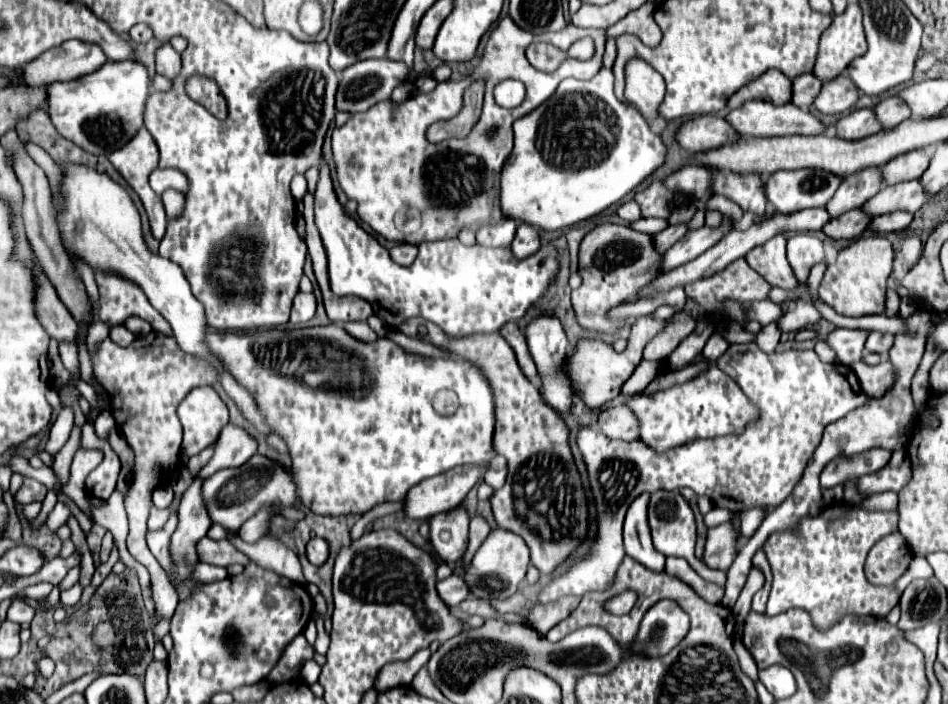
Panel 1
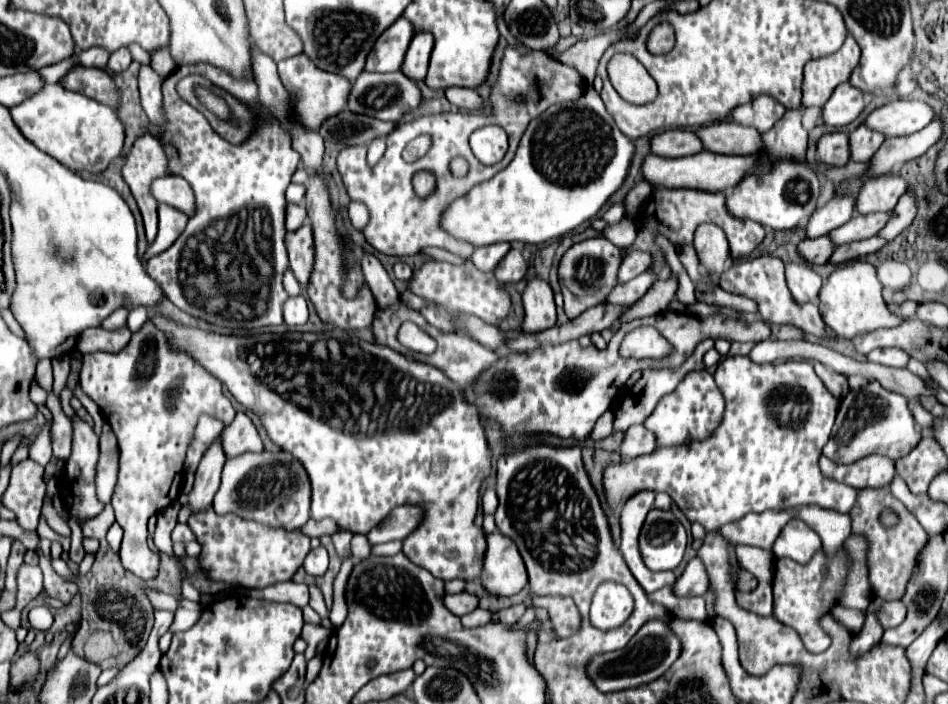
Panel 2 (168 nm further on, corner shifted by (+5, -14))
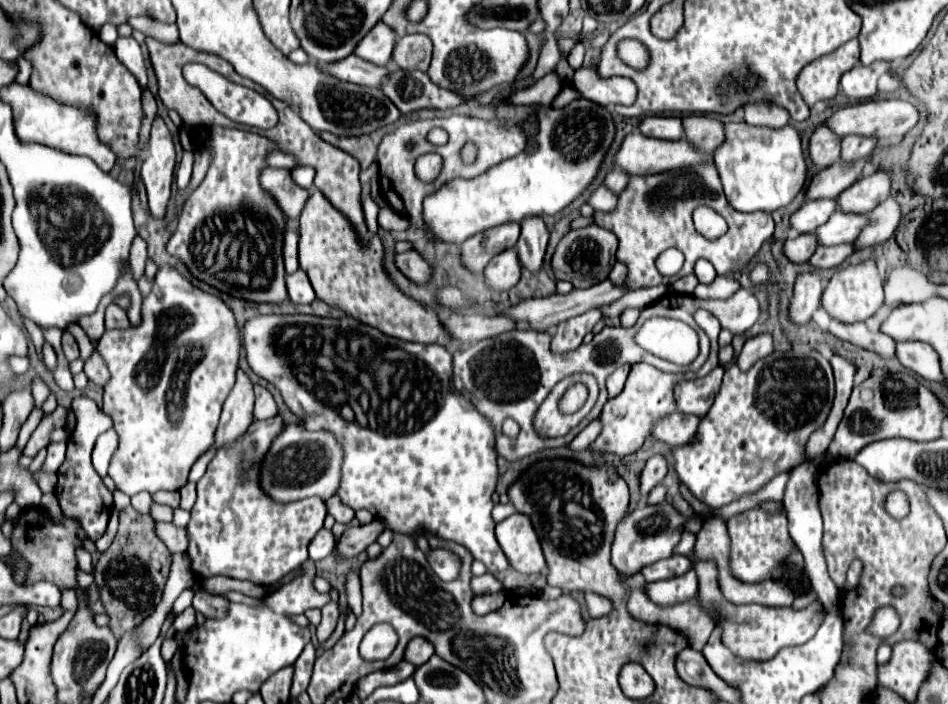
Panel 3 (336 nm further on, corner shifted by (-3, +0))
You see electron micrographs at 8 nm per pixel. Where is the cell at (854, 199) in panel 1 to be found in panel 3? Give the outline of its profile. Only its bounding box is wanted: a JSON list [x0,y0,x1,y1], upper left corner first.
[790,199,836,233]

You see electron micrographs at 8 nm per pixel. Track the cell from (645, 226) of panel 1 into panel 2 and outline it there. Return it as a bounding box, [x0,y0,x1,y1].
[602,219,636,249]

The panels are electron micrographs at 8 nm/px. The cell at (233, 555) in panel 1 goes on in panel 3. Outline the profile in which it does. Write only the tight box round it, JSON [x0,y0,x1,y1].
[150,505,172,523]

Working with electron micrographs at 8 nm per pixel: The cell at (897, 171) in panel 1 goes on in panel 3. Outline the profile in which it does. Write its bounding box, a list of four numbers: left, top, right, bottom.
[836,171,890,213]

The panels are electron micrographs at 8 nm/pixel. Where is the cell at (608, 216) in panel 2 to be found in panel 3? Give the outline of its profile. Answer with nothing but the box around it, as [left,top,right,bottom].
[586,187,616,211]

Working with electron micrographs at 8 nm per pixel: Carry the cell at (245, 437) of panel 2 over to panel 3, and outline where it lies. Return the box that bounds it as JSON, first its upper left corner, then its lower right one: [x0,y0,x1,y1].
[254,385,278,419]

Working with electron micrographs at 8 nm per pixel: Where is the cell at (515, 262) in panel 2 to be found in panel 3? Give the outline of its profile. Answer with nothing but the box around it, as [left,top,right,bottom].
[484,249,520,291]

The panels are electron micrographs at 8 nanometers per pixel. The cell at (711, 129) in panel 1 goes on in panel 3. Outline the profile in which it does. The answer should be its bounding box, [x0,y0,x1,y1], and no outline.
[638,117,684,141]

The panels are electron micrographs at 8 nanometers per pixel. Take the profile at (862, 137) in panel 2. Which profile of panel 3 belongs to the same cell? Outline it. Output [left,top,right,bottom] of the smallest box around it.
[840,137,876,161]

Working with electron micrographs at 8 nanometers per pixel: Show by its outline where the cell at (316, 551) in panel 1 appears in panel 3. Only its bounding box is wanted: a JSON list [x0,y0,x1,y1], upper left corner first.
[308,529,336,561]

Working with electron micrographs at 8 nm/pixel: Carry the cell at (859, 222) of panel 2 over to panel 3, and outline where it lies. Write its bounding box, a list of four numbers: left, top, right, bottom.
[816,213,866,247]

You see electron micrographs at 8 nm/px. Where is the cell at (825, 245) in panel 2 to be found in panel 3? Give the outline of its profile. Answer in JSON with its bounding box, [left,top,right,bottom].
[784,235,818,263]

